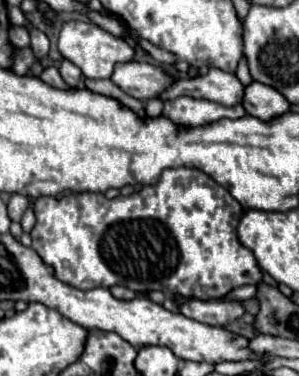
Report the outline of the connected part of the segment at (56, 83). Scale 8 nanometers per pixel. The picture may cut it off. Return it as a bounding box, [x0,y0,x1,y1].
[40,65,68,89]

